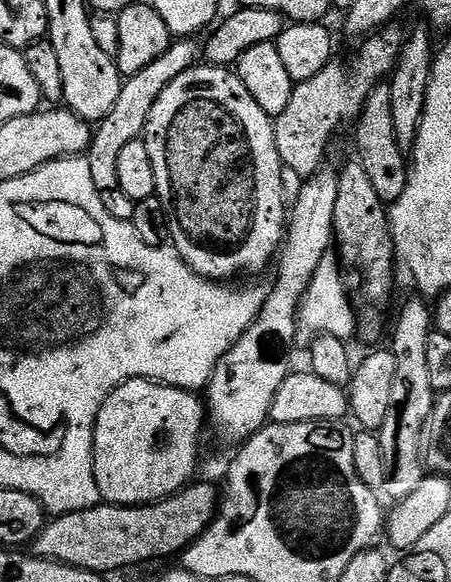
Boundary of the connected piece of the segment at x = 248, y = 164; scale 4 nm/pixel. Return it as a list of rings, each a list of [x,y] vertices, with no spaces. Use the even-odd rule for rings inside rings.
[[[198,64],[184,71],[180,76],[176,76],[176,80],[172,80],[168,84],[168,88],[164,88],[164,92],[160,92],[160,100],[156,100],[156,104],[148,116],[144,141],[148,148],[148,156],[152,156],[152,172],[156,172],[154,192],[166,209],[169,241],[178,251],[178,255],[197,274],[211,280],[234,280],[237,274],[258,274],[270,261],[270,265],[275,261],[284,241],[288,221],[288,198],[282,188],[284,167],[280,160],[280,152],[276,148],[276,136],[271,115],[266,114],[264,108],[260,108],[260,104],[256,104],[256,100],[252,100],[252,92],[248,92],[248,88],[244,88],[244,84],[233,69]]]

